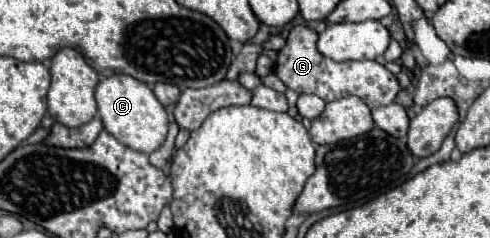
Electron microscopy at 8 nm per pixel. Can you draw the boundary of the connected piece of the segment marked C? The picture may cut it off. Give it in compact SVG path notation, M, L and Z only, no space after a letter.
M113 75L103 79L95 87L95 101L99 107L99 117L103 121L105 131L109 131L123 145L149 155L155 151L167 135L167 113L163 105L153 95L151 87L129 77L129 75Z

